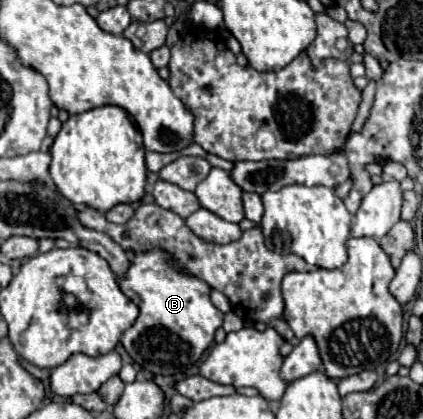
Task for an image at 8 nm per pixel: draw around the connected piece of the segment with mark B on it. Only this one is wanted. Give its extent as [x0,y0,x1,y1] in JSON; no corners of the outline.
[118,247,224,375]

